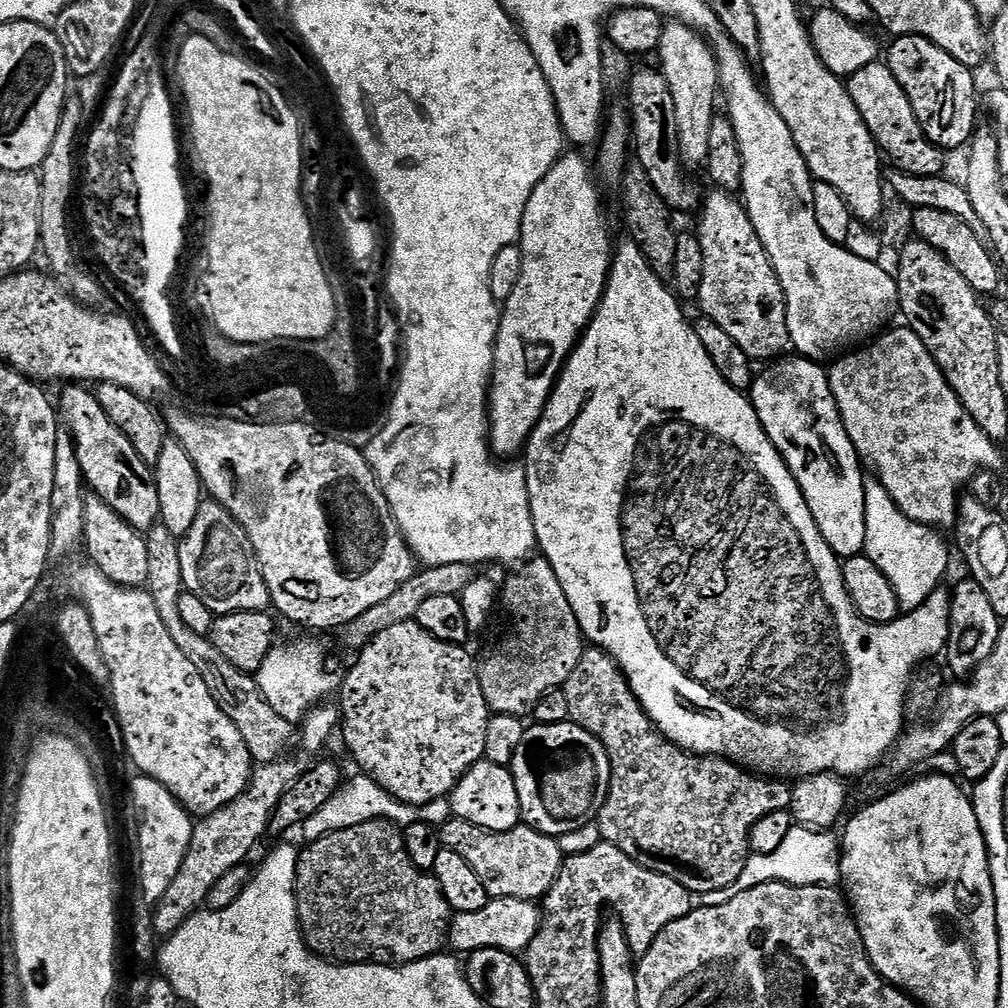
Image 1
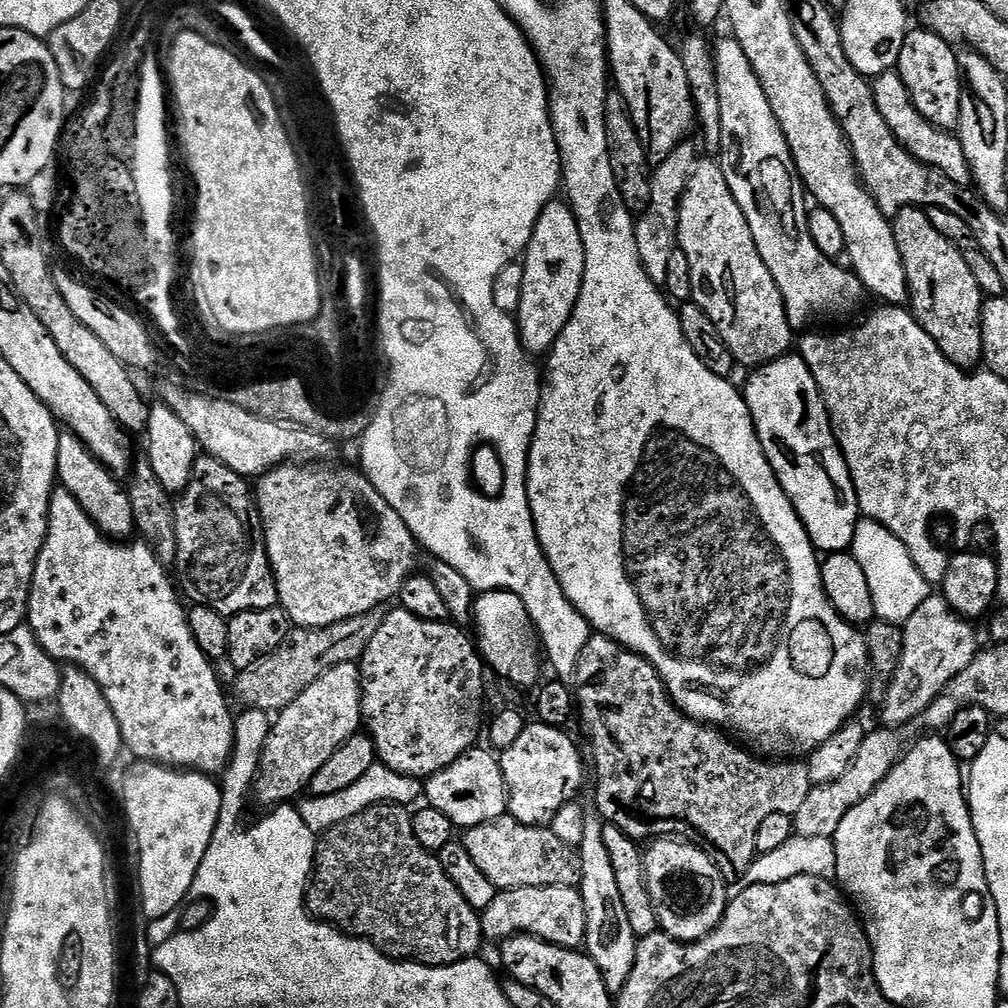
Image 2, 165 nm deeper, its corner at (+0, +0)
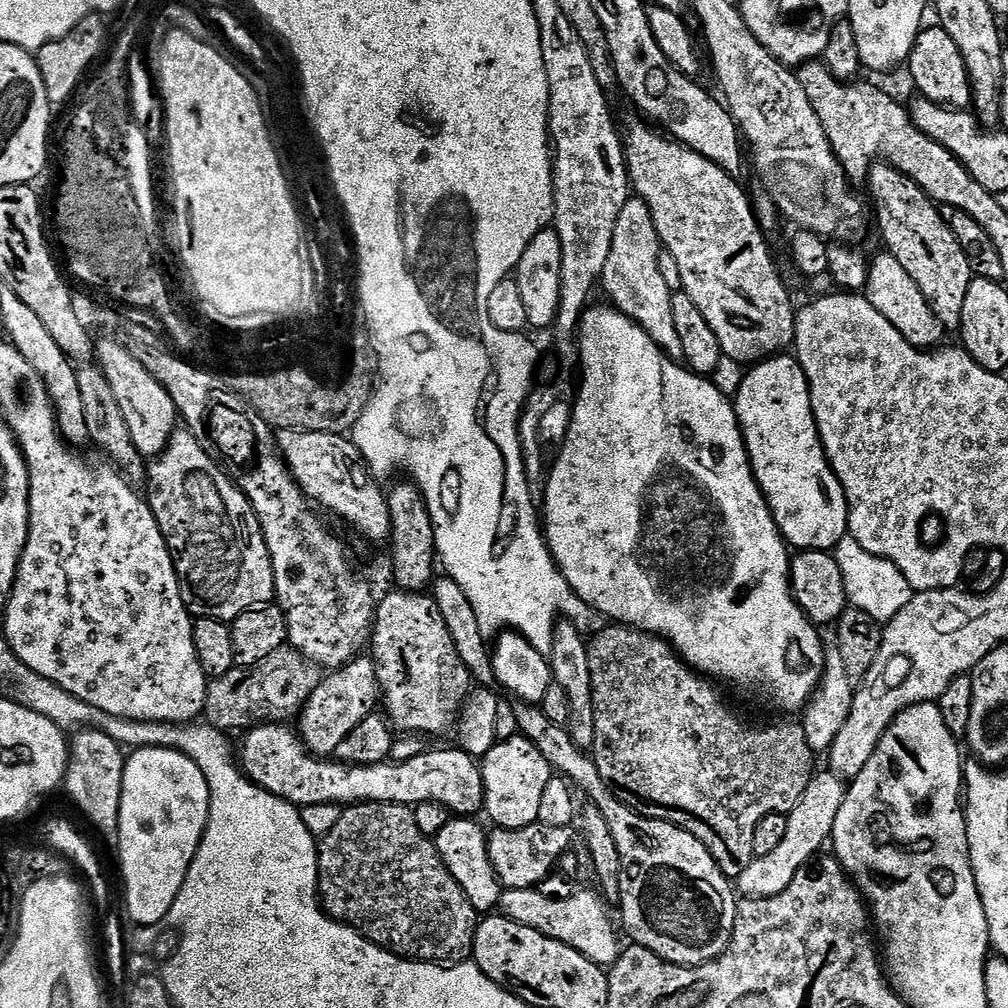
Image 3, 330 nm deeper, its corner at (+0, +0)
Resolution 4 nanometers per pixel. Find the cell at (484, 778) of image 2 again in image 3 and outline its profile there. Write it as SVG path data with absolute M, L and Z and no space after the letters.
M287 723L257 724L243 733L244 745L238 748L238 764L248 779L262 786L270 794L282 798L297 806L328 803L339 806L351 806L361 802L373 804L406 804L415 806L422 802L438 802L446 806L449 813L460 818L472 818L484 807L484 779L480 773L477 757L461 751L459 747L429 750L400 763L385 762L374 765L350 765L335 758L315 756L304 743L299 731L288 729Z

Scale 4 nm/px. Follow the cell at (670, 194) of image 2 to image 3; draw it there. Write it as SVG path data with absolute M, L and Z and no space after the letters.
M630 198L618 214L618 226L614 226L614 238L610 242L610 258L606 258L602 277L602 292L608 295L607 303L629 316L635 324L646 330L656 345L676 344L672 291L666 286L659 270L658 260L662 245L654 218L639 198Z

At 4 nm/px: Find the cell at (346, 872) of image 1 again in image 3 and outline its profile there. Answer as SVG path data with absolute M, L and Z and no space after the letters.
M361 802L345 807L334 828L319 841L316 870L318 873L318 895L324 911L332 919L356 929L370 942L377 944L379 948L385 948L386 951L392 952L396 956L403 956L405 960L423 960L425 962L460 962L471 953L472 944L476 941L476 925L478 923L476 908L470 902L470 898L466 898L462 886L458 886L454 874L450 874L450 870L442 862L435 839L422 834L422 830L418 830L418 822L414 822L414 811L409 805Z

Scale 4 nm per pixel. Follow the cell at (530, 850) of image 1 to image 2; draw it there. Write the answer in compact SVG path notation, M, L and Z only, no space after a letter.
M505 814L490 822L463 829L462 842L466 846L466 854L470 854L478 870L482 870L482 874L486 874L486 878L490 878L490 882L498 890L526 886L574 888L580 883L582 866L579 851L566 842L561 842L552 833L551 827L535 828Z

